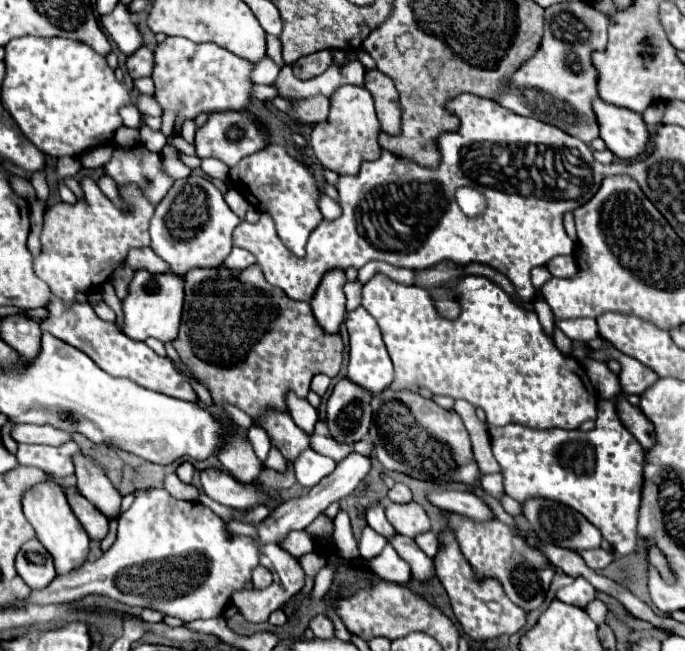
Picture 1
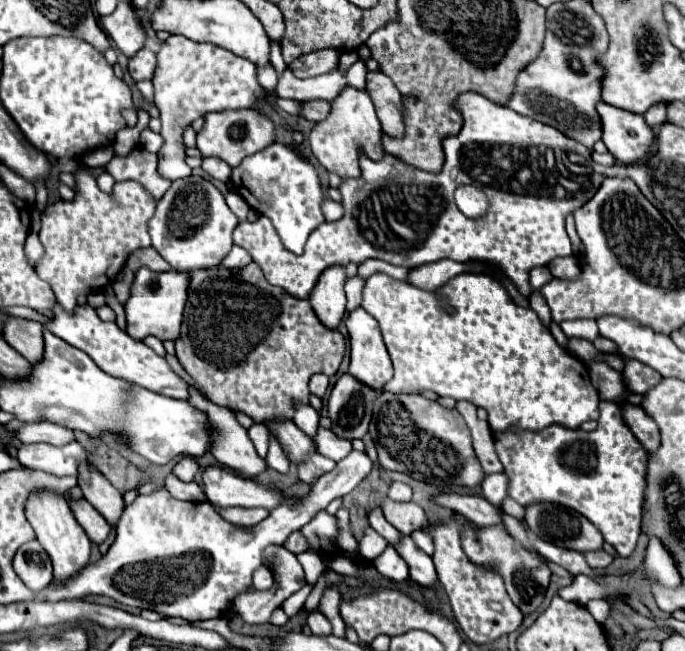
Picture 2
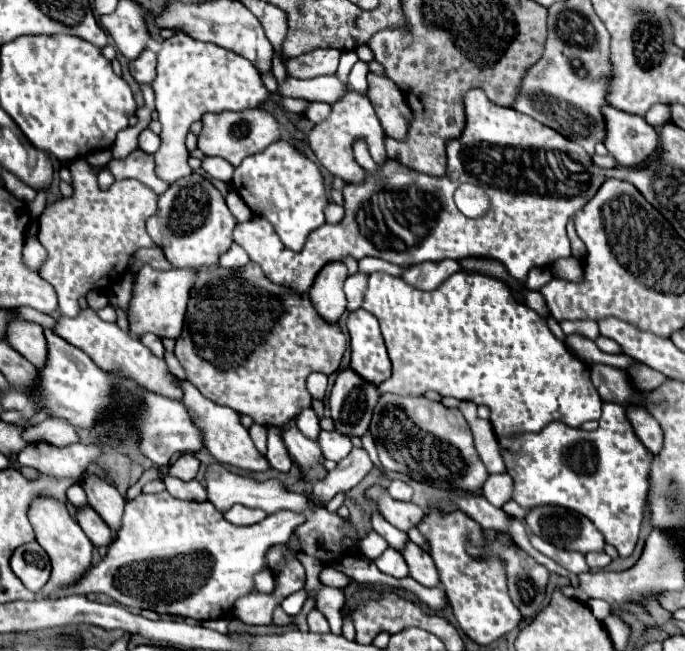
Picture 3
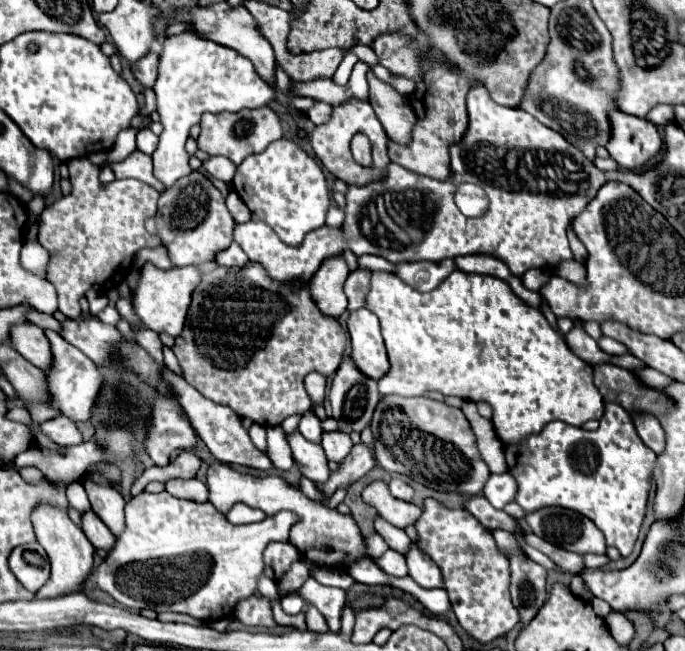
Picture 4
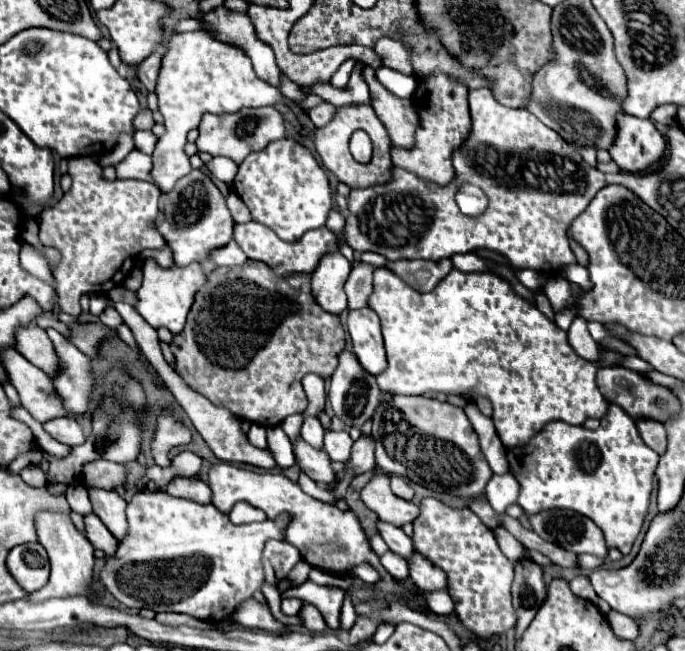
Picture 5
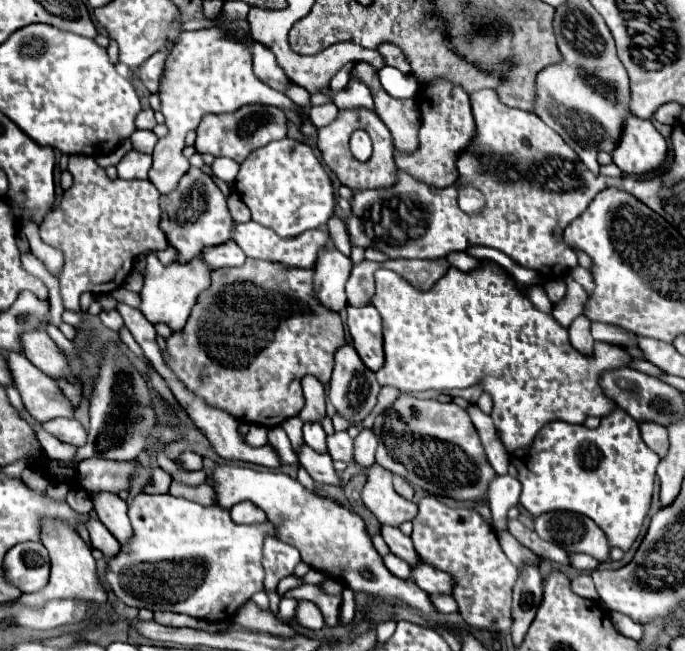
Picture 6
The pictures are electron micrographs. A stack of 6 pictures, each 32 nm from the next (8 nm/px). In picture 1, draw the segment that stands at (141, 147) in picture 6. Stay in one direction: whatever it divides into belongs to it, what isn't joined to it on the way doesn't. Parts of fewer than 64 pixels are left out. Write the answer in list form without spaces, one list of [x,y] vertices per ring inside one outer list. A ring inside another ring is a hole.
[[[144,126],[140,130],[140,142],[150,150],[150,152],[160,152],[162,146],[166,144],[166,138],[160,134],[160,132],[154,132],[150,130],[148,126]]]

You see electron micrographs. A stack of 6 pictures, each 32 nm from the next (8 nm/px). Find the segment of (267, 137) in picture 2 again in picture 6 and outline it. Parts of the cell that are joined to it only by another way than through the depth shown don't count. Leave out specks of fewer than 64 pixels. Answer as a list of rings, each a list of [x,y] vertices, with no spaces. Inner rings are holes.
[[[242,106],[242,110],[230,114],[206,114],[196,130],[196,152],[212,154],[212,156],[228,156],[236,162],[244,162],[244,158],[274,140],[282,140],[288,136],[286,114],[278,106]]]

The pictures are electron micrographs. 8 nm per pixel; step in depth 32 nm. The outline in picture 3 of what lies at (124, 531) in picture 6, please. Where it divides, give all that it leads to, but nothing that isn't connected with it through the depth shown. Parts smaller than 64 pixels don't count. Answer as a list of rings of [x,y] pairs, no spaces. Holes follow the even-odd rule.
[[[84,472],[80,478],[80,486],[88,496],[88,504],[100,514],[100,518],[108,524],[108,528],[116,534],[122,526],[122,514],[126,500],[120,496],[112,482],[104,482],[96,474]]]

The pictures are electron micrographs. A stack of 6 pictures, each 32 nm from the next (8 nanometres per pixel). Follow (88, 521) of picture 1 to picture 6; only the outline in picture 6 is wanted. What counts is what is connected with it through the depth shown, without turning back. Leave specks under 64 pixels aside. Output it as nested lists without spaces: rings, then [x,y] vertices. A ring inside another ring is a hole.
[[[90,518],[88,522],[88,532],[90,532],[90,542],[94,548],[98,548],[106,560],[114,558],[120,550],[120,542],[108,532],[106,526],[102,526],[102,522],[98,518]]]

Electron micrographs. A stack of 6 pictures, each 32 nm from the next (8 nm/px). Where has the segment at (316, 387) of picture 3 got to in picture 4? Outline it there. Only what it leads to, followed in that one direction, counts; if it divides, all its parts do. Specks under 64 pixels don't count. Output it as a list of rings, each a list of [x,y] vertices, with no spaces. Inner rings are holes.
[[[312,372],[312,374],[308,374],[308,376],[304,378],[304,386],[306,386],[306,392],[308,392],[310,400],[312,400],[312,408],[310,408],[310,410],[314,412],[314,406],[324,404],[324,396],[326,396],[326,378],[324,378],[322,374]]]

